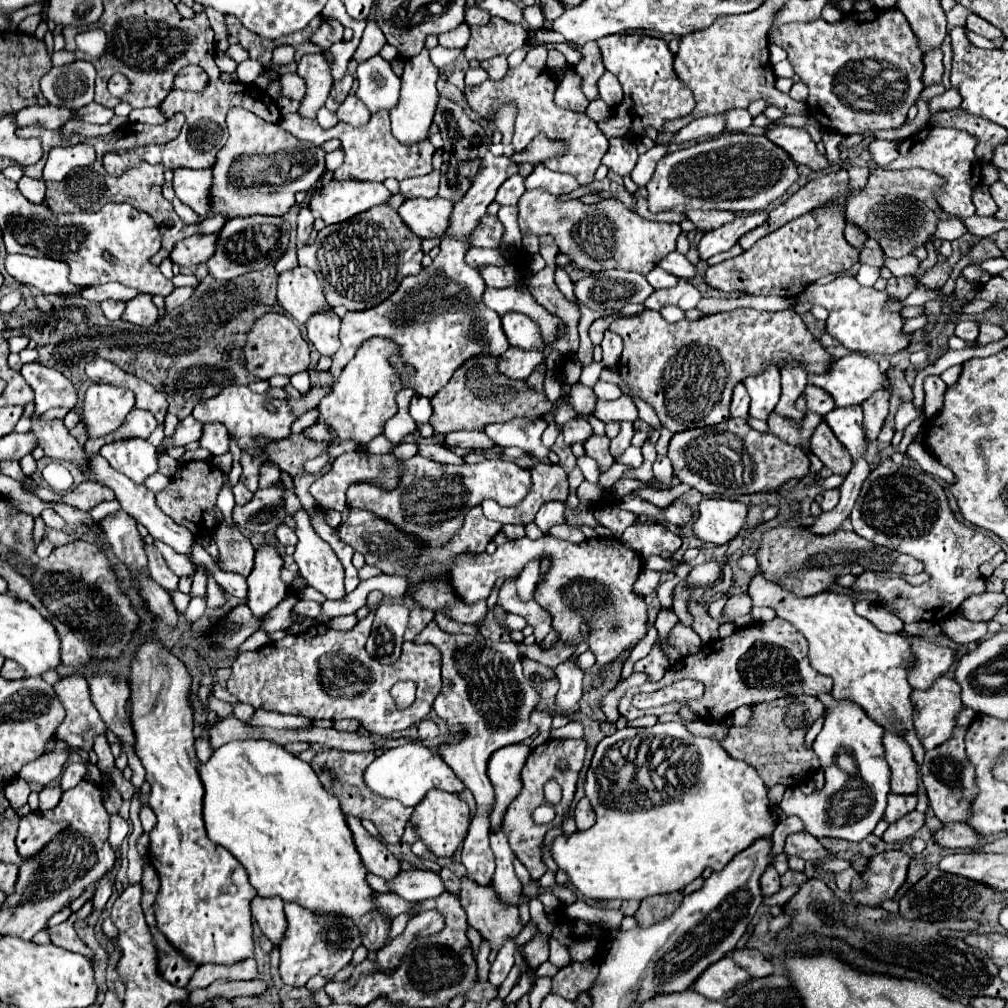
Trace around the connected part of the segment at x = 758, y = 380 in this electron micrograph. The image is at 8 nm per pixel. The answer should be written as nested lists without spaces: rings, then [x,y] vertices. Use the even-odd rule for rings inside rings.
[[[770,366],[766,372],[746,378],[744,384],[752,398],[750,416],[758,420],[768,420],[780,400],[780,372]]]

